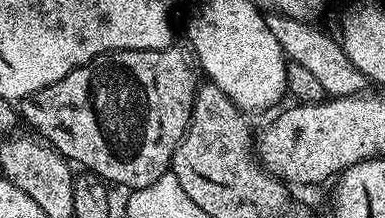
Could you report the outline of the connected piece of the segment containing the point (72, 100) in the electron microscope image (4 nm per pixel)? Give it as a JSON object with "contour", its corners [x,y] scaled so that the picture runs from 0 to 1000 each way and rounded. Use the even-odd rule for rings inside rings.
{"contour":[[[444,206],[413,234],[283,234],[275,252],[255,252],[236,289],[187,317],[187,335],[177,335],[177,353],[156,353],[156,372],[145,372],[114,408],[83,427],[70,454],[55,459],[55,541],[62,564],[78,578],[70,587],[96,606],[143,693],[161,706],[164,729],[192,757],[205,748],[205,771],[242,784],[247,803],[257,803],[278,844],[299,849],[296,839],[309,839],[312,853],[327,858],[325,867],[356,867],[395,849],[395,830],[405,830],[416,807],[434,798],[444,780],[442,743],[452,716],[457,665],[468,665],[468,647],[494,569],[499,500],[504,495],[504,422],[519,394],[514,275],[506,271],[501,229],[475,216]]]}

